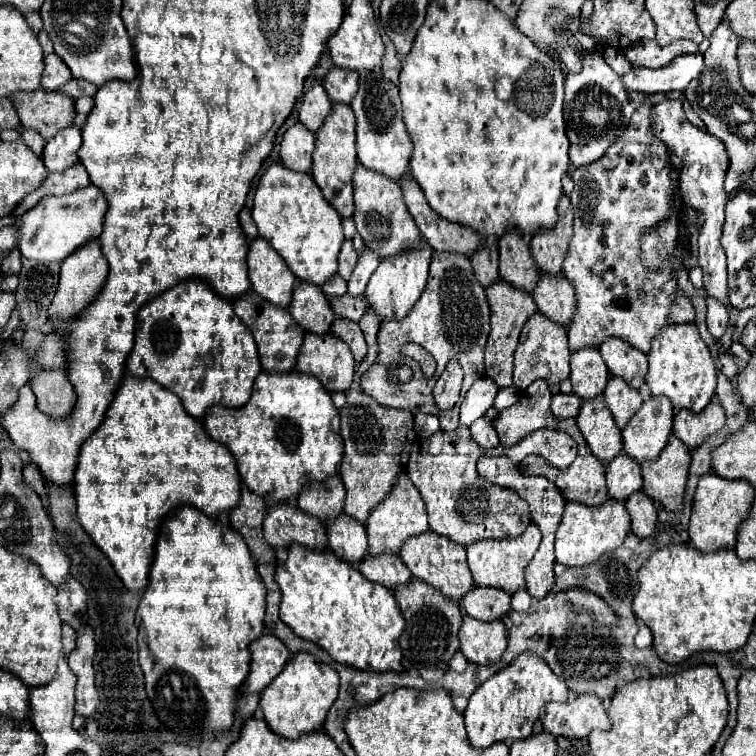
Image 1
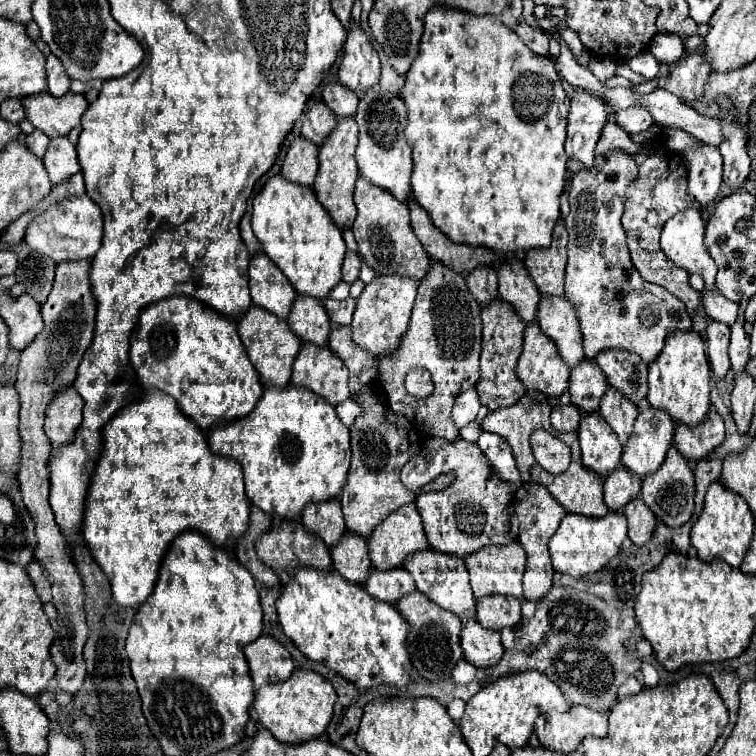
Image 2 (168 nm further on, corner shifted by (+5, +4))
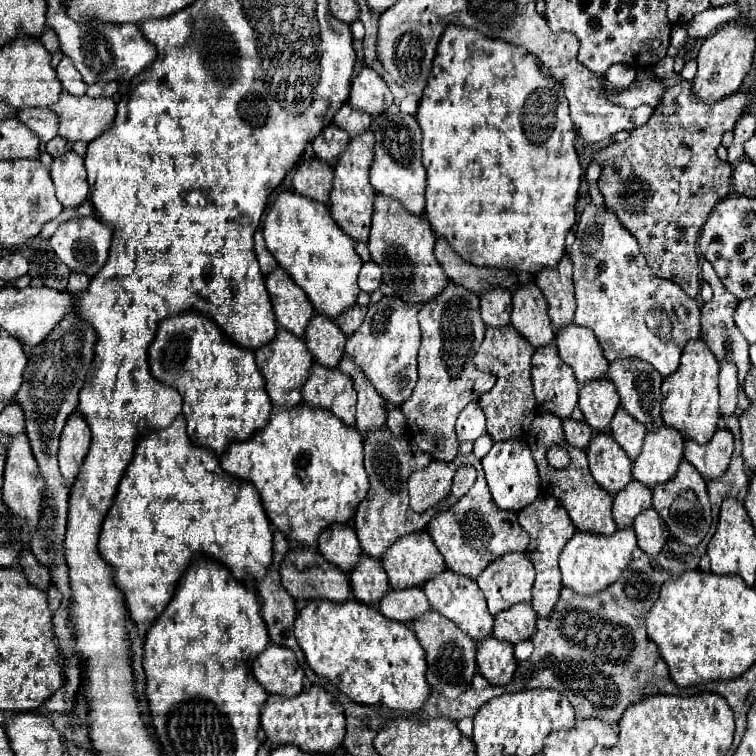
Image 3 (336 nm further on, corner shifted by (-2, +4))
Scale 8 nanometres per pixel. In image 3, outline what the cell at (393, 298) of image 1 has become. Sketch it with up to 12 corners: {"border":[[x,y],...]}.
{"border":[[370,304],[346,354],[386,402],[418,382],[418,308]]}

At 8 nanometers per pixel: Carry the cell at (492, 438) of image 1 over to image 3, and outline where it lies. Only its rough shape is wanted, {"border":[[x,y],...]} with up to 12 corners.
{"border":[[496,442],[482,458],[492,500],[518,512],[540,492],[526,442]]}

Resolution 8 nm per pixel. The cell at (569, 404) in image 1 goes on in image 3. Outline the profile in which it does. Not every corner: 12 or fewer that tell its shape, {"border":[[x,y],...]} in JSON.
{"border":[[564,420],[570,446],[586,448],[592,428],[586,422]]}

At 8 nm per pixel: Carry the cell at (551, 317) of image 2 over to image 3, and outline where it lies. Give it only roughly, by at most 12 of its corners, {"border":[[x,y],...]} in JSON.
{"border":[[588,328],[556,334],[560,358],[580,386],[606,376],[600,344]]}

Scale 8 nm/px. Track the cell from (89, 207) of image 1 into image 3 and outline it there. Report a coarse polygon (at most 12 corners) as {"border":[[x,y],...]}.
{"border":[[96,216],[72,218],[50,238],[72,272],[106,264],[112,230]]}

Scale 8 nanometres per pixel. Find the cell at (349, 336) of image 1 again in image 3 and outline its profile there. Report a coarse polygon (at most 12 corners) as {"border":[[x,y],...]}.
{"border":[[344,356],[340,370],[352,378],[358,392],[356,430],[386,426],[386,402],[368,384],[352,358]]}

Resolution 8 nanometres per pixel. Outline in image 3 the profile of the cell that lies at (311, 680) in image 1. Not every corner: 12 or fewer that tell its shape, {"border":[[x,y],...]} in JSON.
{"border":[[320,686],[270,694],[260,726],[276,746],[334,754],[342,706]]}

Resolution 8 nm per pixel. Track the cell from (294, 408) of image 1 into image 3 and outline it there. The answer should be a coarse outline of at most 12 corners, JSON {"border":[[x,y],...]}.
{"border":[[272,408],[222,468],[298,546],[347,524],[370,484],[332,412]]}

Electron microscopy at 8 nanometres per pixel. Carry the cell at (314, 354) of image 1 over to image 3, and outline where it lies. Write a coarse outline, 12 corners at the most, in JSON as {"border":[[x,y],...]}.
{"border":[[314,364],[302,388],[308,406],[354,426],[356,390],[340,370]]}

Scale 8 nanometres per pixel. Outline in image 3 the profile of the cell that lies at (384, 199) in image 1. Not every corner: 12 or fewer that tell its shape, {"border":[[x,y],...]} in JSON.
{"border":[[376,194],[368,248],[410,306],[450,282],[428,220]]}

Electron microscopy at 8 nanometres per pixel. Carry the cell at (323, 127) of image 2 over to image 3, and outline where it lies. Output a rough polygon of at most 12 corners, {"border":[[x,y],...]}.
{"border":[[328,126],[312,142],[318,160],[336,166],[348,132]]}

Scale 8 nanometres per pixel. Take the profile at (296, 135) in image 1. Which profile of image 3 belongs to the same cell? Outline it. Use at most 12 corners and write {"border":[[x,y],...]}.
{"border":[[304,160],[294,172],[294,192],[328,204],[332,168]]}

